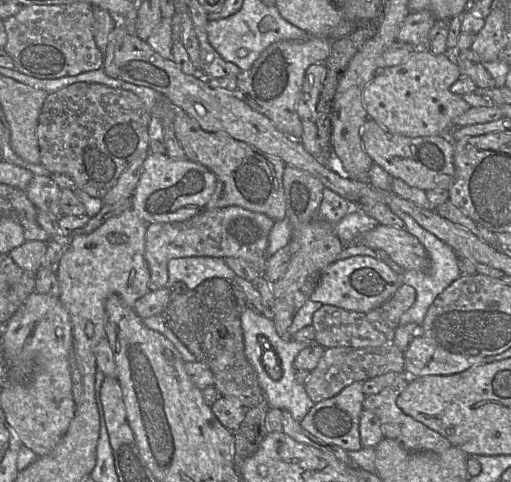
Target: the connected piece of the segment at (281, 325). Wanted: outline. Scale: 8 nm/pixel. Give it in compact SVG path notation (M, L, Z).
M286 165L283 173L283 189L286 205L286 217L291 225L291 238L287 245L290 263L279 280L271 284L274 302L274 325L284 340L293 339L288 328L299 309L310 300L318 286L323 271L338 259L344 245L337 236L334 225L319 217L319 207L325 186L308 172Z

